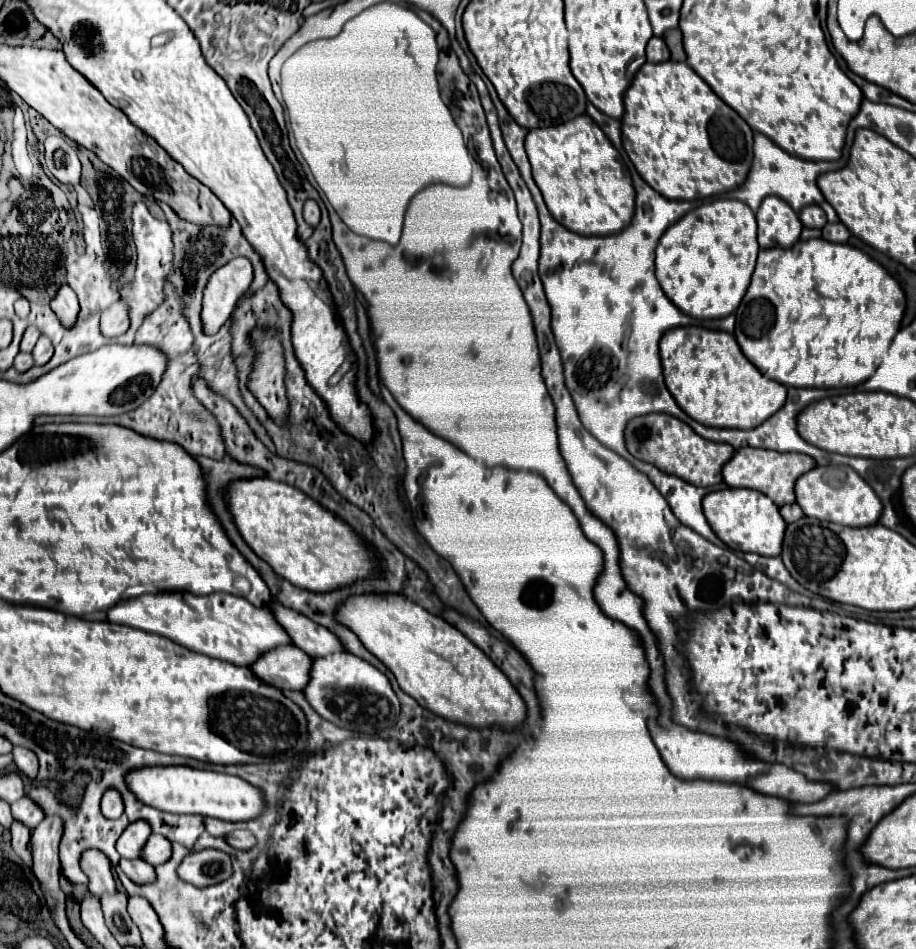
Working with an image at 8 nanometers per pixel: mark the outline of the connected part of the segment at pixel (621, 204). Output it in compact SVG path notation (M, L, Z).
M582 114L552 128L536 128L526 136L532 176L556 222L584 236L608 236L624 230L634 214L634 188L626 166L606 134Z

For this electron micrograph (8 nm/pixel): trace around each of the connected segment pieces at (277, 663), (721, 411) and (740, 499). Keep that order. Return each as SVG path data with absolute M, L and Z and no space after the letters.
M288 644L260 654L250 670L254 670L256 678L278 690L302 690L304 682L308 682L310 666L312 658L300 648Z
M678 326L660 338L666 386L678 406L696 422L714 428L752 428L784 406L786 386L764 378L748 362L736 338L724 330Z
M726 488L710 492L702 500L704 516L714 534L732 550L754 552L760 556L780 556L780 542L784 538L784 520L780 518L778 506L758 490L748 488Z

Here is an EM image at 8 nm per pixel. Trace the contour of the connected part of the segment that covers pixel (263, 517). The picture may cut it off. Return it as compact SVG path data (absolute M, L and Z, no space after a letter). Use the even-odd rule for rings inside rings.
M272 478L232 480L224 488L224 502L244 542L258 558L268 562L280 578L294 586L312 592L328 592L336 586L352 584L374 570L374 562L364 558L356 534L352 534L338 516L320 510L312 498L288 484L280 484Z

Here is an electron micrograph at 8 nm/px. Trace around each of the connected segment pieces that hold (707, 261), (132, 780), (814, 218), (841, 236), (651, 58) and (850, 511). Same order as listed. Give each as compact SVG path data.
M712 200L682 216L660 238L656 278L664 294L694 318L724 318L746 294L758 256L756 218L740 200Z
M142 766L128 770L124 782L142 804L172 814L200 814L228 822L240 822L256 818L266 806L260 788L248 784L246 780L212 770L196 770L190 766Z
M806 206L798 216L806 228L822 228L826 224L826 214L820 206Z
M838 222L838 224L826 224L822 228L822 238L828 238L832 242L846 242L850 238L850 232L848 232L848 228L842 222Z
M650 38L648 46L646 46L646 60L648 62L664 62L664 60L670 60L670 50L668 46L664 44L662 38Z
M816 466L802 474L794 486L796 504L806 516L836 522L842 526L872 526L880 518L880 498L850 466Z

